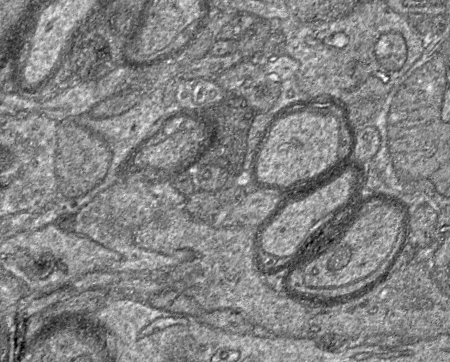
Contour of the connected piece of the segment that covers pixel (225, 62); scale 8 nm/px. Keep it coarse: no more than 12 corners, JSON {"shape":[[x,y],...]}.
{"shape":[[236,51],[182,66],[182,79],[216,80],[243,61]]}

